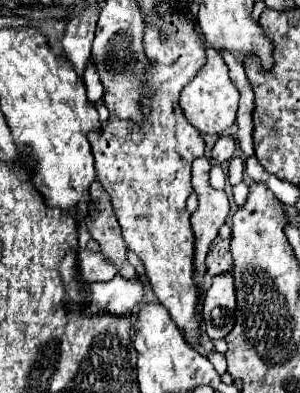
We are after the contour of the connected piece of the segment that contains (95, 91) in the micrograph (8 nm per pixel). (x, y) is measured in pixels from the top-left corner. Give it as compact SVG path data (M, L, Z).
M89 62L89 66L87 66L87 70L85 70L83 84L85 84L85 90L87 90L89 102L91 102L91 104L97 104L97 100L103 96L103 86L101 86L99 76L97 76L95 68L91 66L91 62Z

